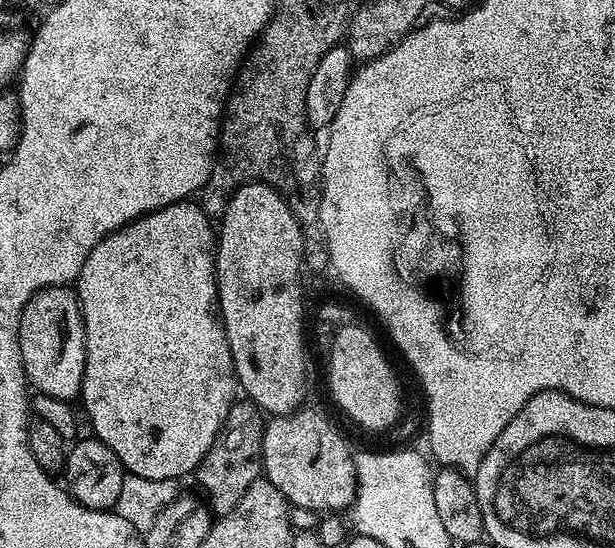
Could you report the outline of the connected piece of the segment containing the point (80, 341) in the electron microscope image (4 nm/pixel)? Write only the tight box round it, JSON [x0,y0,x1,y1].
[19,285,85,402]

